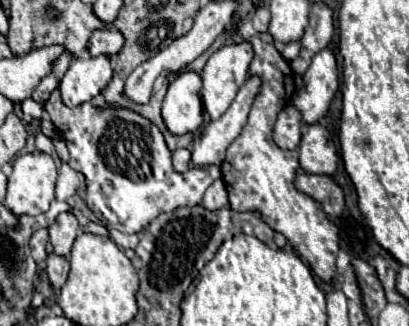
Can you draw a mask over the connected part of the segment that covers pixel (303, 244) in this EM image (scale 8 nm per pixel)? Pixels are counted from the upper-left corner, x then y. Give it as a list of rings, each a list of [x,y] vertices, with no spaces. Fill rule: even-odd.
[[[251,37],[255,57],[251,61],[251,75],[259,75],[263,79],[261,93],[257,95],[249,121],[243,127],[241,135],[227,149],[227,157],[221,165],[221,175],[225,187],[229,191],[229,203],[233,211],[259,211],[261,219],[275,231],[283,233],[287,243],[309,263],[311,271],[325,283],[331,283],[337,269],[335,259],[339,253],[339,229],[329,221],[321,205],[305,193],[299,193],[293,185],[299,155],[295,151],[285,153],[279,149],[273,139],[273,125],[279,111],[293,97],[295,89],[295,73],[289,63],[281,57],[275,45],[261,41],[259,37]],[[271,157],[271,159],[269,159]]]

